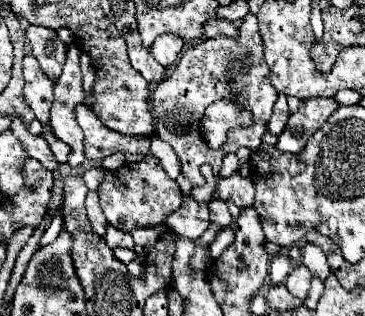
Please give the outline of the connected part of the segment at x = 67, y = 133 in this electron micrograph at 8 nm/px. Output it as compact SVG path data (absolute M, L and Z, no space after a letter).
M72 43L68 47L68 59L64 63L62 75L56 81L54 103L50 109L50 123L52 123L56 137L72 147L72 153L68 157L70 167L76 167L84 161L84 151L82 151L84 135L74 119L74 107L84 101L82 73L80 73L78 57L80 57L80 49Z

